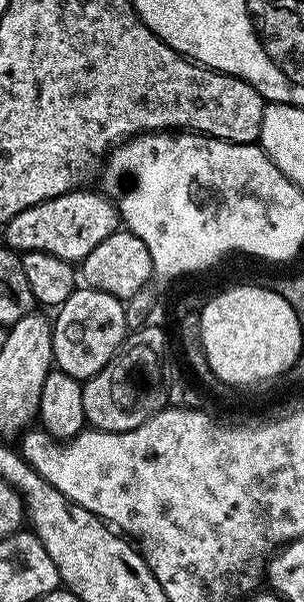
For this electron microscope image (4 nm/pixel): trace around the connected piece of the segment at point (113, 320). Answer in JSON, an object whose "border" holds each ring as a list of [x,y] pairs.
{"border":[[[84,285],[67,297],[62,307],[56,308],[53,325],[53,361],[56,370],[82,381],[90,379],[107,361],[121,350],[130,330],[125,316],[126,304],[99,289]]]}

